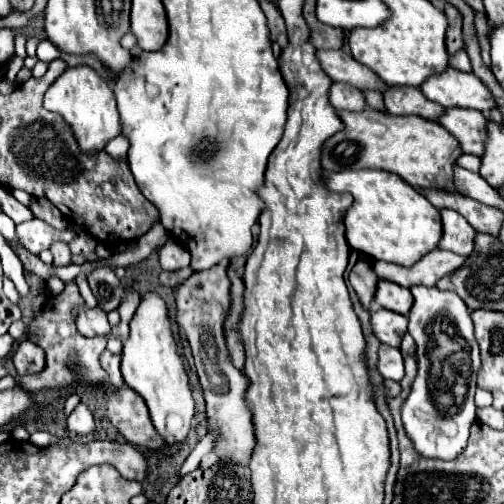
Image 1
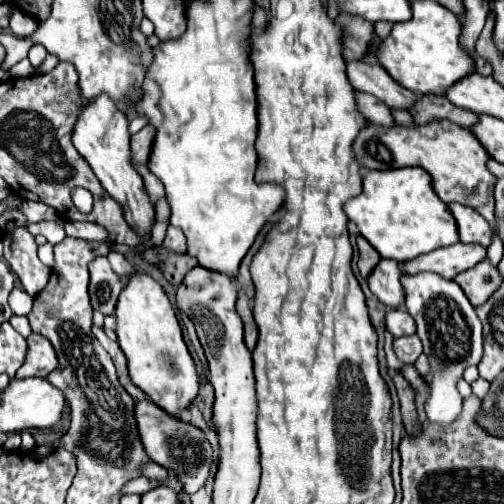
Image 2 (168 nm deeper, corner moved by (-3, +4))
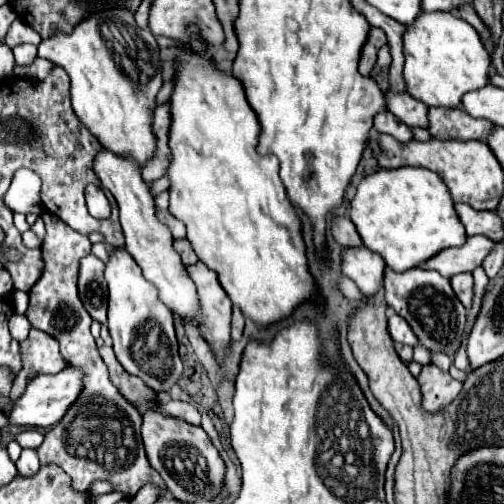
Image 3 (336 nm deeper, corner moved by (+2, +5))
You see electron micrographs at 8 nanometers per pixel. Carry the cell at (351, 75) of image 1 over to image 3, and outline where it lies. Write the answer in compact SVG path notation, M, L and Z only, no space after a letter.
M386 90L384 92L384 98L386 98L388 110L394 116L398 116L406 126L410 126L410 128L414 128L414 126L426 128L426 122L428 122L428 118L426 118L428 106L424 102L418 102L408 92L394 94L392 90Z

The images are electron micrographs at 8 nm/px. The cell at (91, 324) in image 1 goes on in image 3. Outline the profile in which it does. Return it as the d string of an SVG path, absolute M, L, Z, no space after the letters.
M100 346L100 356L102 360L106 362L108 366L108 372L110 372L110 380L114 386L118 386L118 390L122 392L124 398L128 398L134 406L142 408L142 406L152 406L154 404L154 398L156 394L140 380L140 378L134 378L130 376L118 362L112 346Z

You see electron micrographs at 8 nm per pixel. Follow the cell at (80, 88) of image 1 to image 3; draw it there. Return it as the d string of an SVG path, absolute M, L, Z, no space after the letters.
M102 148L96 154L94 160L94 172L102 184L104 190L110 190L116 198L118 210L120 210L120 224L126 236L126 250L136 260L136 264L142 268L148 282L152 282L158 288L160 300L176 314L182 316L182 320L194 320L198 318L198 296L194 282L190 282L190 276L186 274L184 264L180 262L180 256L172 248L172 234L170 230L156 218L154 198L148 190L148 184L140 176L140 166L136 160L128 156L114 154L106 148Z

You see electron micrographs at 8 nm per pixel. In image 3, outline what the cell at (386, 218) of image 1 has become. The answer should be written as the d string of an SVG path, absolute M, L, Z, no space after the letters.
M408 166L378 170L362 178L350 200L350 220L354 222L364 246L378 252L396 272L422 266L422 262L440 250L462 246L466 242L466 232L458 220L448 188L438 174L426 168Z

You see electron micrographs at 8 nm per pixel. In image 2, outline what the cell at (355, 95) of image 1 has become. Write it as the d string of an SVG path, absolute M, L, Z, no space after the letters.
M357 93L357 107L367 117L367 121L371 121L375 125L379 123L383 127L395 127L395 119L391 115L391 109L383 101L375 99L373 95Z

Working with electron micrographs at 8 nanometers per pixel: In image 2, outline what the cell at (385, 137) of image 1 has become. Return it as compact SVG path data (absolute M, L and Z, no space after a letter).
M433 121L429 125L391 129L381 125L365 127L353 145L355 157L365 169L395 169L395 167L423 167L433 177L433 189L445 203L471 205L473 209L491 203L495 175L487 169L489 155L479 139L451 121Z

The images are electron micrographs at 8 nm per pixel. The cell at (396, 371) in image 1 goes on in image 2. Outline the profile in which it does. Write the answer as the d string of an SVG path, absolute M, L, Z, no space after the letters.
M409 335L409 337L399 337L399 339L395 339L393 349L395 349L395 353L397 353L397 359L403 361L403 363L415 363L415 359L423 353L417 335Z

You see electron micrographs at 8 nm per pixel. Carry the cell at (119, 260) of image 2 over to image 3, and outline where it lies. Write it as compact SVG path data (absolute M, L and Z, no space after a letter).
M50 212L42 214L46 224L46 238L42 244L44 272L42 278L30 290L30 306L26 318L32 328L44 330L60 342L60 354L68 366L78 366L84 372L84 388L78 400L70 406L62 422L46 432L38 456L42 464L58 464L70 478L74 492L88 492L92 482L110 480L112 484L128 484L128 490L122 490L128 496L134 496L146 482L162 486L160 474L150 466L142 438L140 424L142 416L134 404L126 402L118 388L108 378L108 368L98 354L96 342L90 334L92 318L78 298L78 266L80 258L90 254L90 240L76 230L70 230L60 218Z

